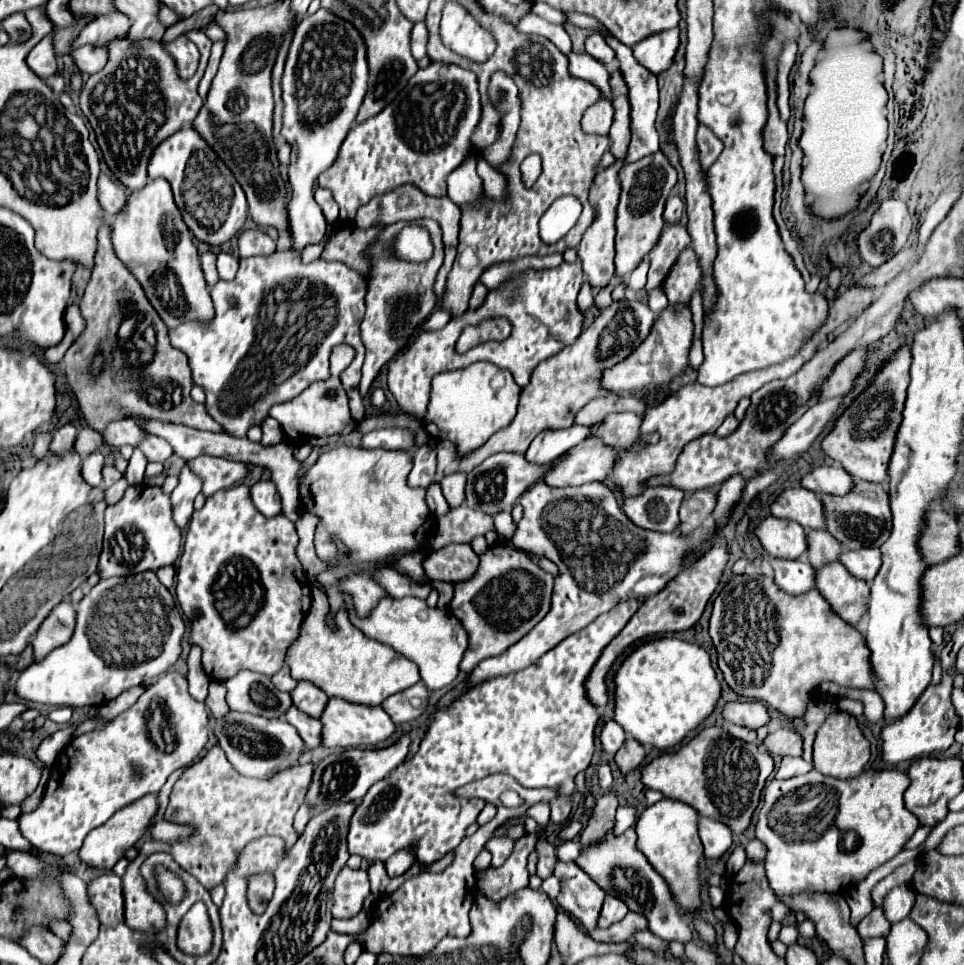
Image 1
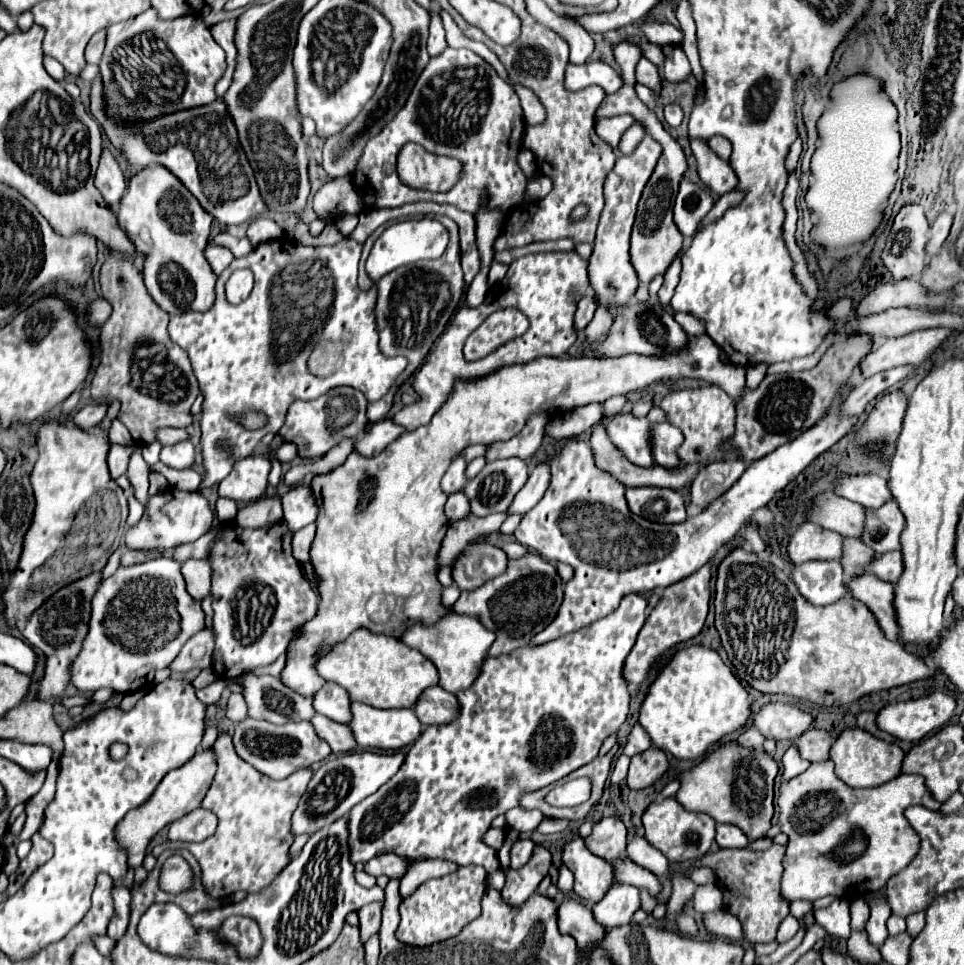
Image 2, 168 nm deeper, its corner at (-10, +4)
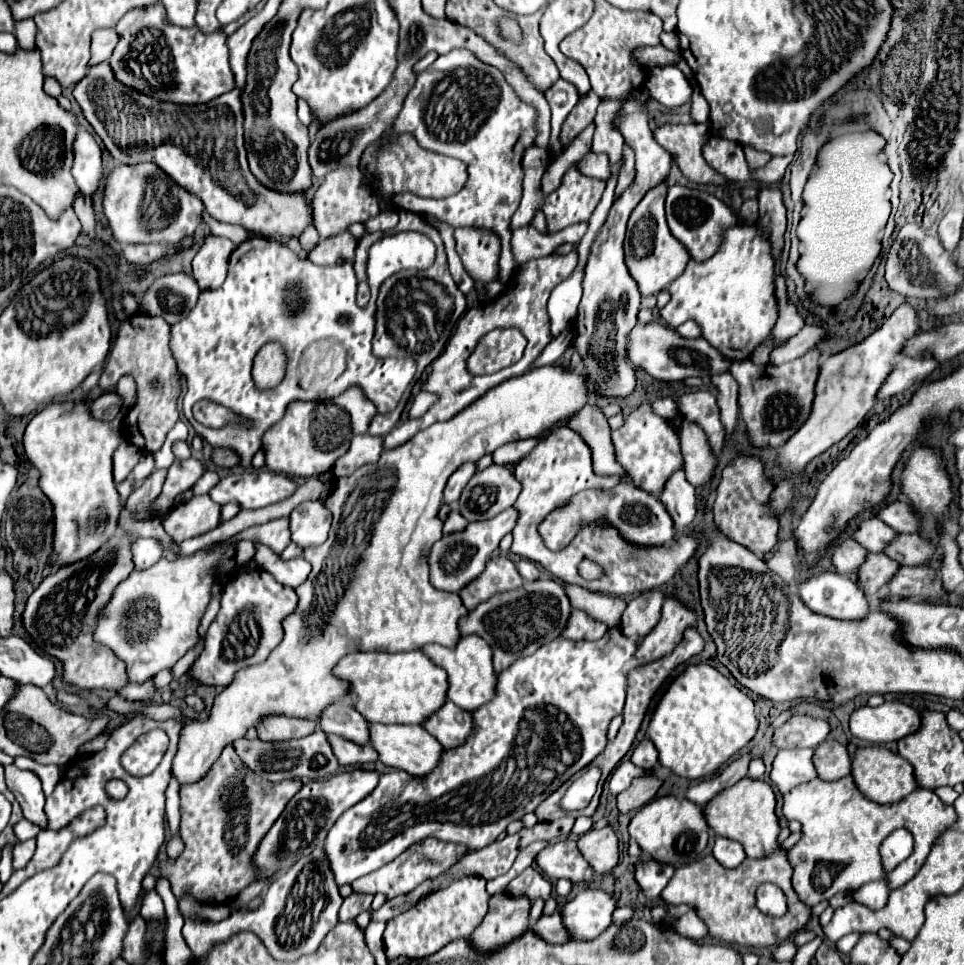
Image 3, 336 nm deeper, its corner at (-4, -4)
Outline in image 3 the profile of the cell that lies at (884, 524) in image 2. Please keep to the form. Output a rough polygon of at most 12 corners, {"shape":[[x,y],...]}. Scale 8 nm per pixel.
{"shape":[[896,534],[884,554],[922,566],[936,548],[918,534]]}

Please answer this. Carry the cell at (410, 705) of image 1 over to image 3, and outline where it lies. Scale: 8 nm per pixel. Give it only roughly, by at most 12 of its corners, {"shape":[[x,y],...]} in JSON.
{"shape":[[446,700],[422,728],[444,748],[470,734],[472,714]]}

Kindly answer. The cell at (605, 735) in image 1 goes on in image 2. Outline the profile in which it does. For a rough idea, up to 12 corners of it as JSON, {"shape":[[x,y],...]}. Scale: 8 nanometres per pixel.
{"shape":[[640,724],[632,728],[624,754],[636,756],[652,746]]}

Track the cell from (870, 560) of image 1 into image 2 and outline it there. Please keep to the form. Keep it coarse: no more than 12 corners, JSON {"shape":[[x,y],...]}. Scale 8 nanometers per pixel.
{"shape":[[902,552],[878,556],[868,572],[896,584],[904,572]]}

